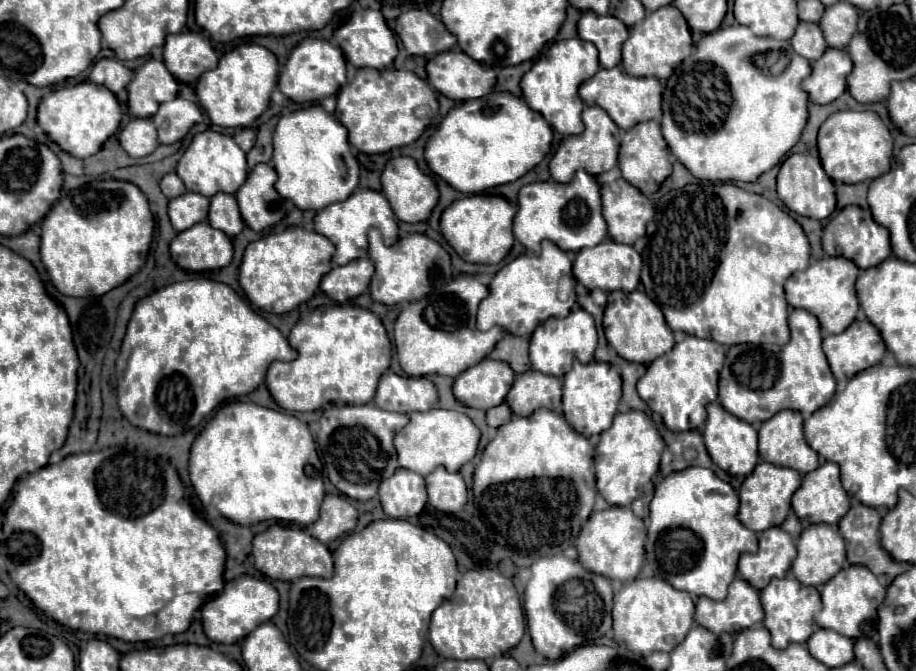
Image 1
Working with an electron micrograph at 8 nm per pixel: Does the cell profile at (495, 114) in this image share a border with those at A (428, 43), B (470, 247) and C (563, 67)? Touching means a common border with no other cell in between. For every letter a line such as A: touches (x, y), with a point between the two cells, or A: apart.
A: apart
B: touches (478, 193)
C: touches (537, 112)

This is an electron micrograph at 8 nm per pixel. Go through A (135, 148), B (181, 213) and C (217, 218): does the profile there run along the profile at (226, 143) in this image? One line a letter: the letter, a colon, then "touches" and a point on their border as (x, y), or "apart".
A: apart
B: touches (198, 192)
C: touches (222, 192)

